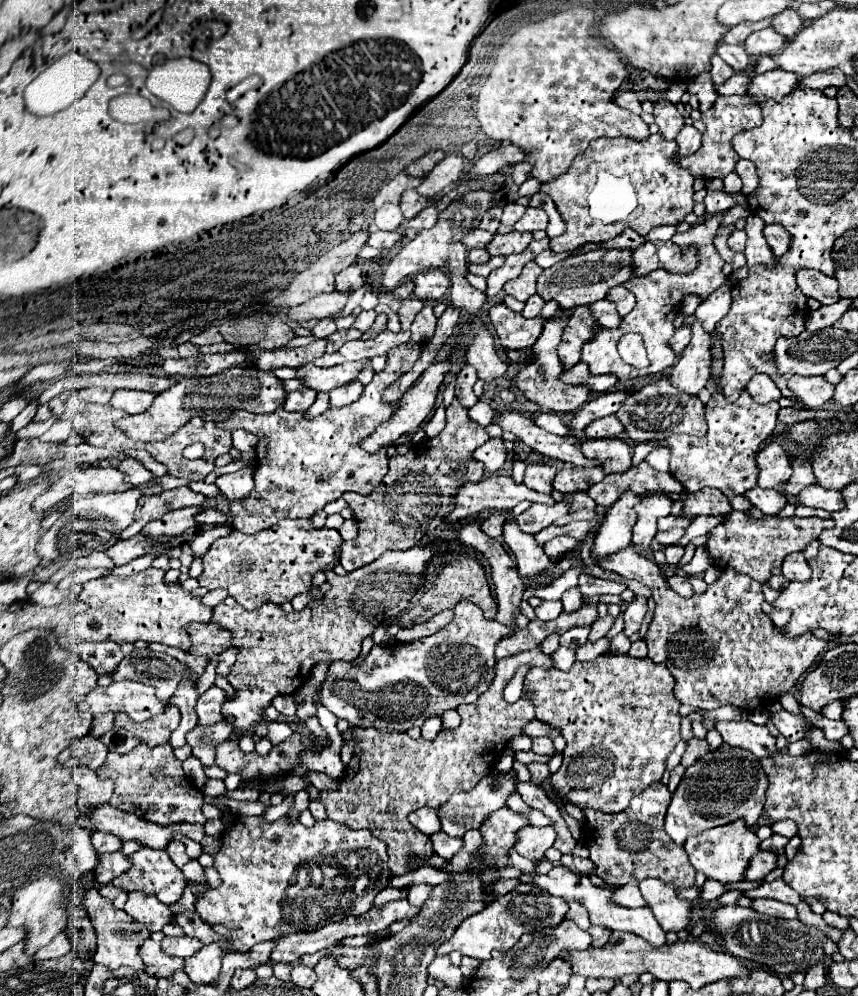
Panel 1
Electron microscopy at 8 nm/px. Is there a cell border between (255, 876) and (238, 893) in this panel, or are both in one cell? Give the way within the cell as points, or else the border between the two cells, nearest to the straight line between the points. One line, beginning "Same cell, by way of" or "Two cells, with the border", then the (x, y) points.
Same cell, by way of (246, 884)

